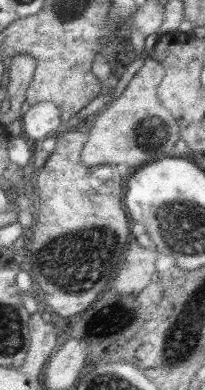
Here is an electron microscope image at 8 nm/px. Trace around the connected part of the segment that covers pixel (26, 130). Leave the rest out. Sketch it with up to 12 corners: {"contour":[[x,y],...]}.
{"contour":[[52,101],[22,114],[23,133],[38,142],[65,129]]}

